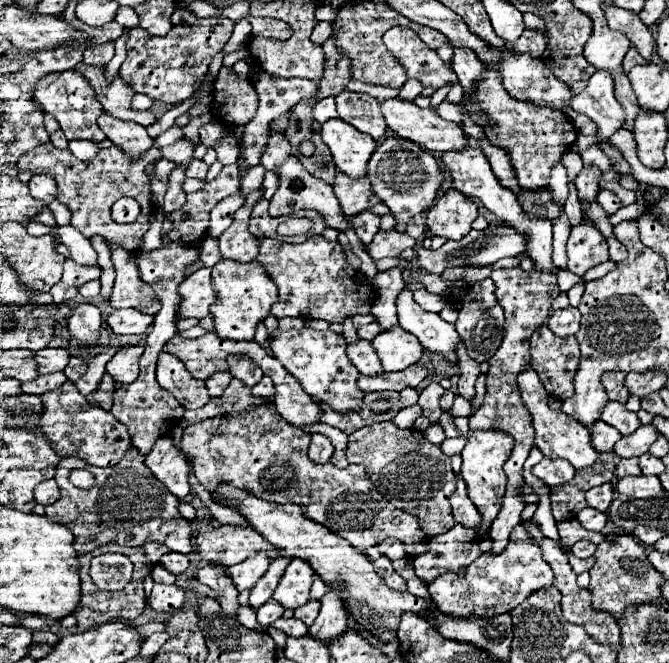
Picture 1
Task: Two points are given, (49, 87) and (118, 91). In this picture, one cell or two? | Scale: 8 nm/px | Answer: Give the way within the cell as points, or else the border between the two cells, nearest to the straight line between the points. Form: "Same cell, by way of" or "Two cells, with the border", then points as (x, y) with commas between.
Two cells, with the border (74, 69), (76, 72), (79, 72), (82, 76), (84, 76), (84, 78), (92, 85), (93, 91), (95, 91), (98, 102), (100, 102), (103, 111)

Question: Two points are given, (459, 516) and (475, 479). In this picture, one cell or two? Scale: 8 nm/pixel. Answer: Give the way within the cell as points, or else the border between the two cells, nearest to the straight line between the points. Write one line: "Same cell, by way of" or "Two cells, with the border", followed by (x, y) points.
Two cells, with the border (460, 478), (466, 483), (470, 500), (482, 515), (483, 523), (476, 529)

